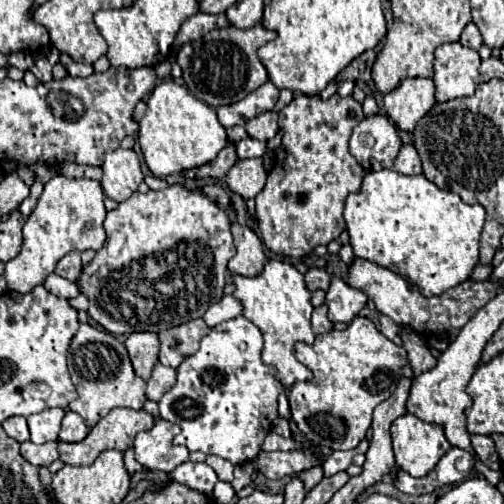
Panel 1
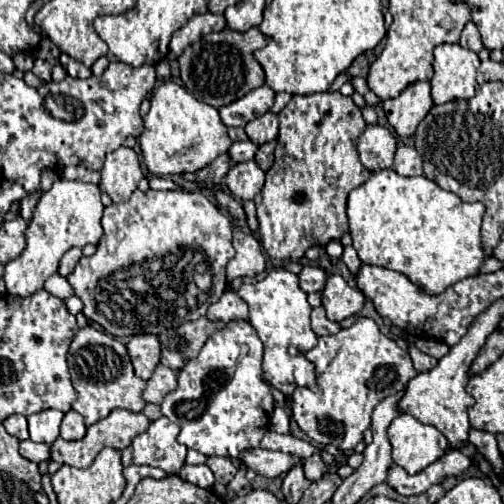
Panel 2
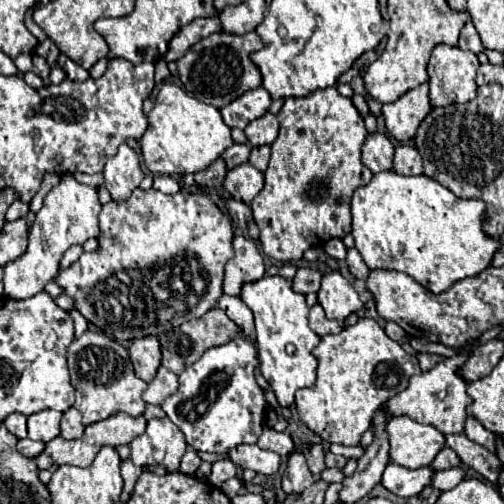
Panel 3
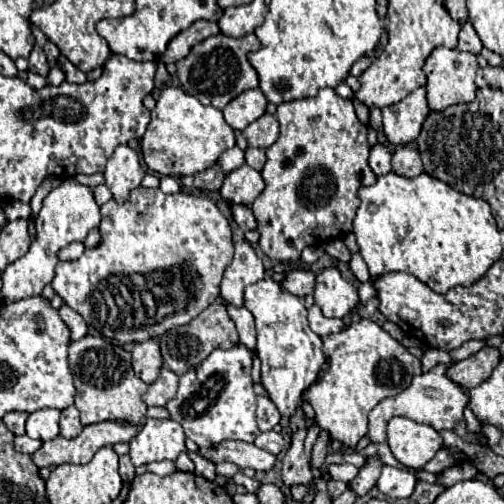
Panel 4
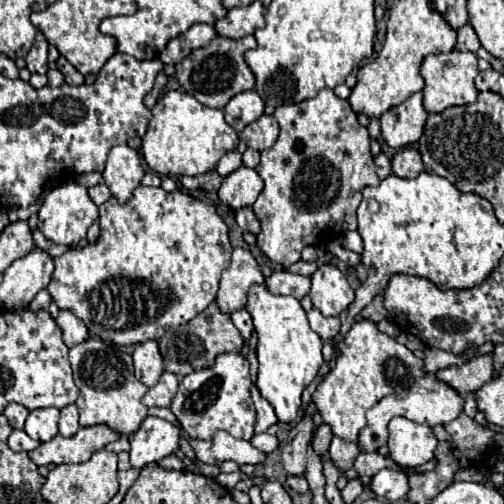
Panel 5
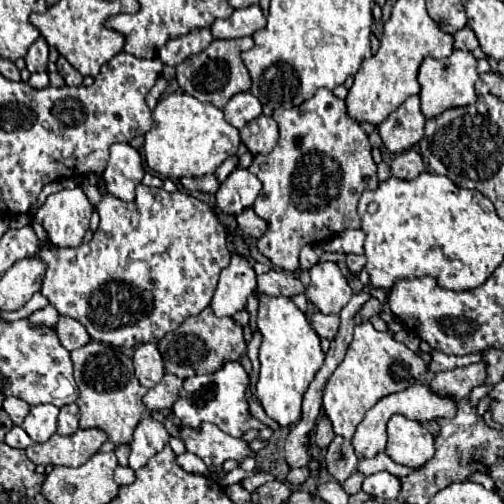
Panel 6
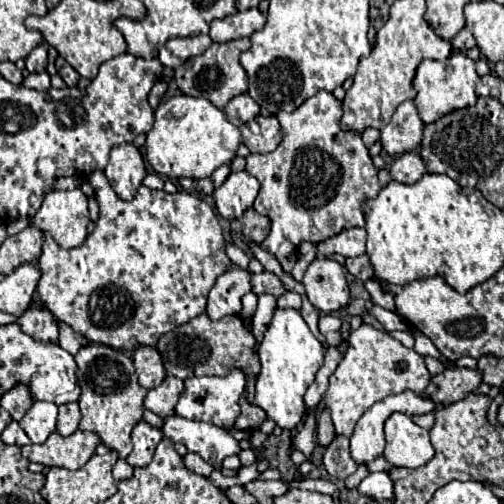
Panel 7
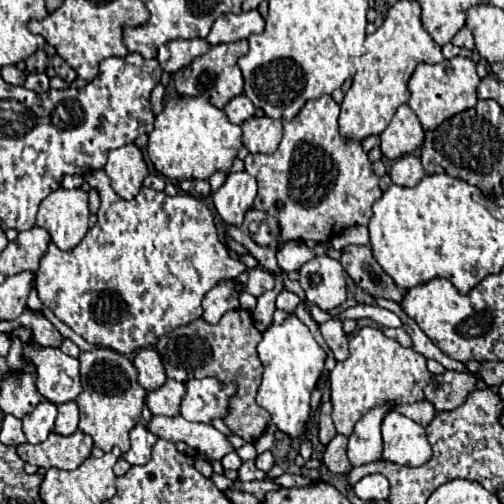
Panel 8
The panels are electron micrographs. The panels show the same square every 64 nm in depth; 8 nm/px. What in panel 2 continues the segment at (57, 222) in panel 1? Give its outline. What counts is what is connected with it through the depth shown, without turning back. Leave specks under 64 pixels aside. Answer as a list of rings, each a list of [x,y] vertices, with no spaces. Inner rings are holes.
[[[58,178],[48,192],[42,194],[34,216],[26,228],[24,252],[6,264],[4,282],[6,290],[16,296],[30,296],[44,286],[44,280],[58,270],[58,262],[70,248],[84,248],[86,244],[98,244],[104,230],[100,226],[104,206],[100,202],[100,188],[78,180]]]

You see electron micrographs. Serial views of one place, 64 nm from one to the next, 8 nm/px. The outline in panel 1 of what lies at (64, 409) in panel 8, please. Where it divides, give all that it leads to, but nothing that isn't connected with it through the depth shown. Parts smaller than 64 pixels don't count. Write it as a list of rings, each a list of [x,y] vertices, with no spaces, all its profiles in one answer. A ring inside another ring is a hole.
[[[66,412],[58,440],[60,442],[82,442],[88,436],[88,432],[90,432],[90,428],[84,424],[80,414]]]

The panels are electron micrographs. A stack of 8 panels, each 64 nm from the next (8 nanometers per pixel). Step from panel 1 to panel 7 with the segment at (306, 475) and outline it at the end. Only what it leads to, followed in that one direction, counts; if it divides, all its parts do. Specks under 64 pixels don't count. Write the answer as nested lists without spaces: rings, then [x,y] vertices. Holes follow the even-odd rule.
[[[324,408],[320,414],[318,414],[318,418],[316,418],[318,422],[318,426],[316,426],[316,442],[320,444],[320,446],[328,446],[332,440],[334,440],[334,436],[336,436],[336,432],[334,432],[334,426],[332,426],[332,420],[330,420],[330,412]]]

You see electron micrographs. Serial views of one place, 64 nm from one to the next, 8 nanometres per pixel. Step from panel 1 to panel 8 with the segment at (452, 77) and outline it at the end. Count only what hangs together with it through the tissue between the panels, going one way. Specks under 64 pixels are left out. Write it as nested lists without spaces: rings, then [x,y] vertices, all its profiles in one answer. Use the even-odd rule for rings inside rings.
[[[456,56],[452,60],[444,60],[440,64],[418,64],[408,88],[410,88],[410,108],[416,112],[416,116],[420,118],[420,124],[424,130],[432,130],[436,126],[440,126],[444,120],[448,120],[450,116],[464,112],[472,106],[476,106],[476,86],[478,86],[480,78],[476,74],[476,64],[470,58],[462,58]]]

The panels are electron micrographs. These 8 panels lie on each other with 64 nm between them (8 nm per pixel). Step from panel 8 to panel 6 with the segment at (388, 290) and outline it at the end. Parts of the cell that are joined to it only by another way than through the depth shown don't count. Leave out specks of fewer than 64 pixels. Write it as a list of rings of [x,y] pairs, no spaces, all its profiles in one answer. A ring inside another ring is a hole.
[[[346,254],[346,266],[348,266],[354,274],[358,274],[358,272],[364,268],[364,264],[366,264],[366,258],[364,258],[364,256],[360,256],[360,254]]]

